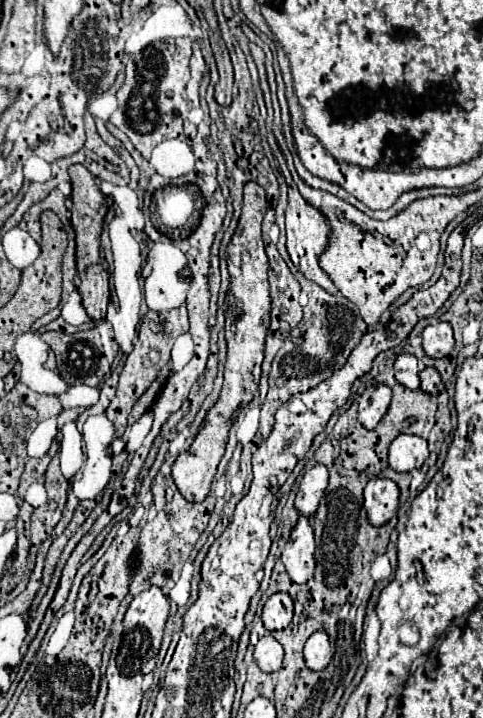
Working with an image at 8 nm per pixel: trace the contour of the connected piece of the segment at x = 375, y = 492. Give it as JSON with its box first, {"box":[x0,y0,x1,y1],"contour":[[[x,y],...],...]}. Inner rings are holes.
{"box":[365,477,399,527],"contour":[[[373,477],[365,485],[365,511],[369,517],[369,523],[375,527],[381,527],[387,523],[399,507],[399,487],[395,481],[385,479],[385,477]]]}

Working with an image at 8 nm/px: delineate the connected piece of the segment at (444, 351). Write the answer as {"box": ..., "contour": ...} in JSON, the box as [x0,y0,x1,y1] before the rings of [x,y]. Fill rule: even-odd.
{"box":[423,321,453,357],"contour":[[[439,321],[427,325],[423,331],[423,349],[429,357],[447,357],[453,349],[453,329],[449,323]]]}

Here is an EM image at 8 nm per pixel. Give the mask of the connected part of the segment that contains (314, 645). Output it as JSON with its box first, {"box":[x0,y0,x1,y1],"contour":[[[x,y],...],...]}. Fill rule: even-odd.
{"box":[305,631,333,671],"contour":[[[317,631],[305,643],[305,663],[311,671],[323,671],[333,657],[327,633]]]}

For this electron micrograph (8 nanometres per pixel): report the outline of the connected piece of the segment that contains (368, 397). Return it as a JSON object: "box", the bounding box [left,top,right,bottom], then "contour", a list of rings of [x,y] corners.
{"box":[359,383,391,429],"contour":[[[381,383],[367,387],[359,399],[359,421],[363,423],[363,427],[373,429],[387,413],[389,403],[391,403],[391,389],[387,385]]]}

